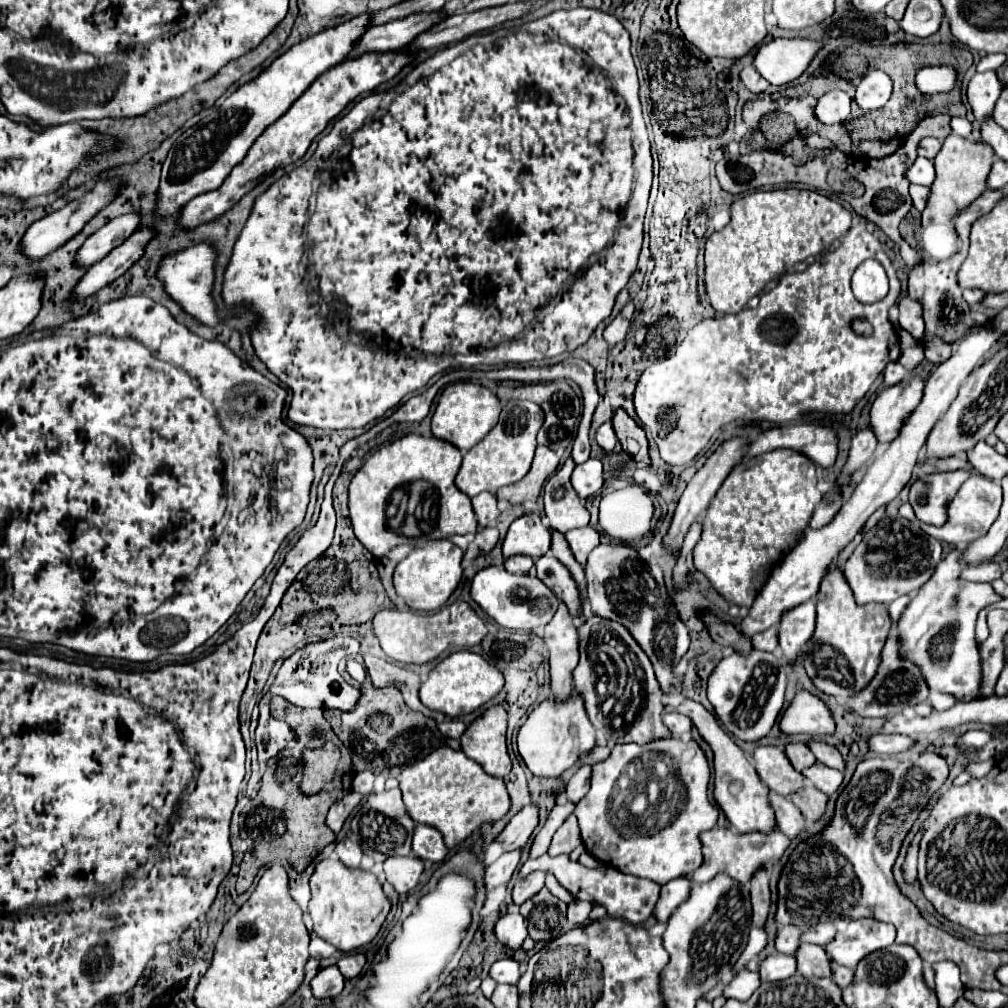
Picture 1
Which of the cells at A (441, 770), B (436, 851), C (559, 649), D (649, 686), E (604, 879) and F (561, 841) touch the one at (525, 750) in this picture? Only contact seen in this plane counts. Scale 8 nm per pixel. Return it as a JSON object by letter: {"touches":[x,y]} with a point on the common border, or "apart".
{"A":"apart","B":"apart","C":{"touches":[562,700]},"D":{"touches":[586,711]},"E":"apart","F":"apart"}

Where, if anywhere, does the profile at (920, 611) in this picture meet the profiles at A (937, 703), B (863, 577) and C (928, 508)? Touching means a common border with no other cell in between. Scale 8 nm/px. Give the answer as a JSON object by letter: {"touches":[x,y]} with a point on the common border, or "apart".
{"A":{"touches":[943,693]},"B":{"touches":[930,577]},"C":"apart"}

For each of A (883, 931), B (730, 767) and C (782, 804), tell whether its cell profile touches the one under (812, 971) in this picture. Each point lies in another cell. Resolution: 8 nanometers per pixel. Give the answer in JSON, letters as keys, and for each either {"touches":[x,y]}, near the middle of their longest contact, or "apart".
{"A":{"touches":[828,955]},"B":"apart","C":"apart"}

